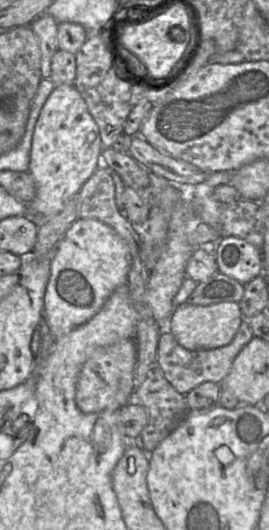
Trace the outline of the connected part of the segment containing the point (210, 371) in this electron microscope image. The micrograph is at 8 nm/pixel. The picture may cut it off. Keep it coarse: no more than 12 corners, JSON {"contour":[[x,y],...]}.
{"contour":[[243,319],[229,344],[192,351],[168,328],[157,346],[166,380],[186,395],[220,384],[253,336]]}

